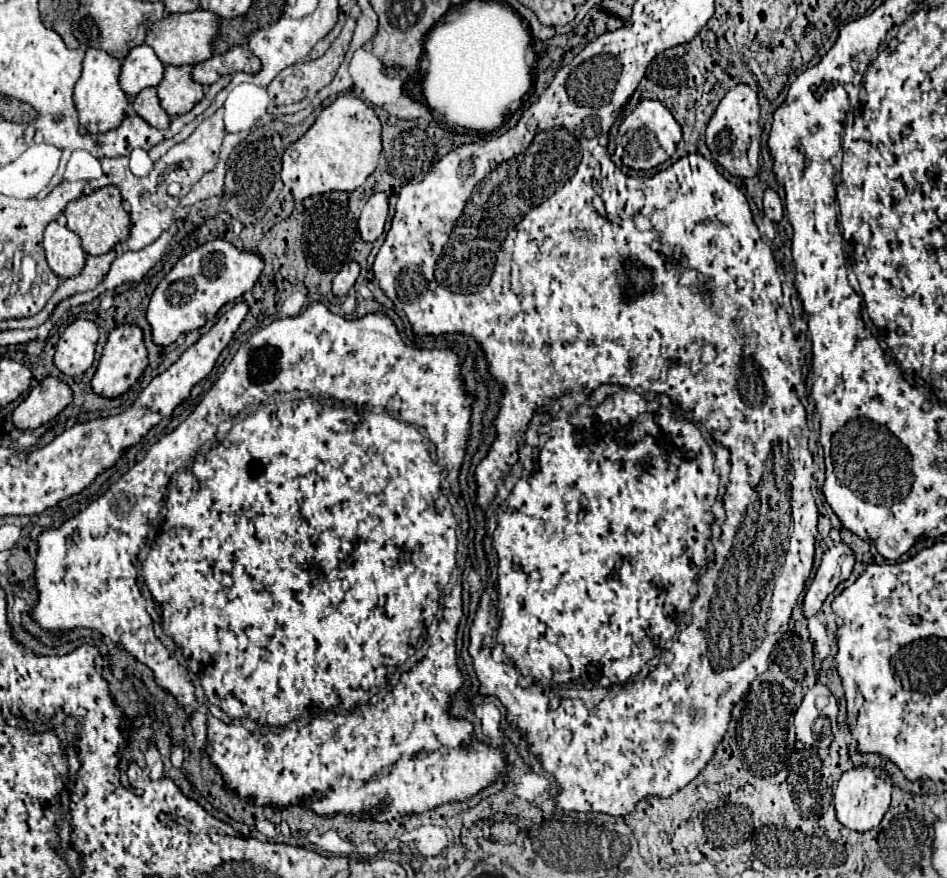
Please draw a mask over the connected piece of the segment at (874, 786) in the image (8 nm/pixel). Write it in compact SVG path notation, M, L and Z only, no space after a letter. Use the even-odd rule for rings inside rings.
M855 767L855 769L843 773L841 779L839 779L837 791L833 793L837 819L845 827L849 827L853 831L859 831L859 833L877 827L881 823L883 815L889 809L891 789L893 789L893 781L891 781L889 773L883 773L883 769L877 769L877 767Z

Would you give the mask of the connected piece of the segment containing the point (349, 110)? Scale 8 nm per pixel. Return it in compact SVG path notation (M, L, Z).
M341 95L325 107L309 131L283 153L281 179L297 201L327 191L355 191L375 171L381 155L381 121L359 97Z

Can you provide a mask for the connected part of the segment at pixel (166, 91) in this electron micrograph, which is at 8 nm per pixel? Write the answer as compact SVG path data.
M191 65L165 67L163 79L157 85L161 107L169 117L187 113L203 97L203 87L191 79Z

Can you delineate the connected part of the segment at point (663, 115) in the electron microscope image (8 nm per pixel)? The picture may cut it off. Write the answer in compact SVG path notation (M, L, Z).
M643 99L637 105L637 109L621 123L619 133L615 137L617 149L623 149L623 155L621 155L623 165L631 169L641 169L641 171L647 171L665 163L675 153L679 141L681 141L679 123L673 119L673 115L663 103L651 101L651 99Z

